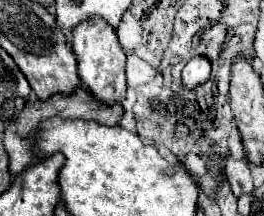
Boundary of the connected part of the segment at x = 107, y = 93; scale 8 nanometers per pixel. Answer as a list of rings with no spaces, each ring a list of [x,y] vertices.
[[[90,18],[74,30],[72,50],[78,60],[80,80],[84,82],[86,88],[90,88],[90,94],[94,94],[98,102],[108,104],[108,106],[124,102],[126,98],[126,78],[124,78],[126,54],[118,44],[116,32],[102,18]]]

